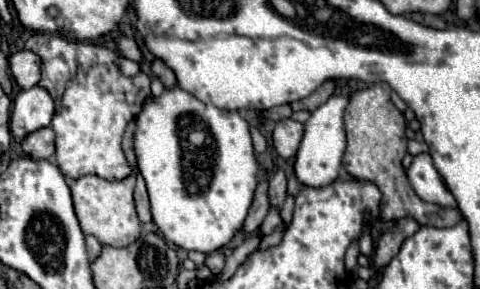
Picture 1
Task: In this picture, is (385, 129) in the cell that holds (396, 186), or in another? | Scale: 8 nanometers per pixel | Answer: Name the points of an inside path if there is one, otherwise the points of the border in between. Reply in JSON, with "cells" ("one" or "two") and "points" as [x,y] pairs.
{"cells":"one","points":[[388,157]]}

